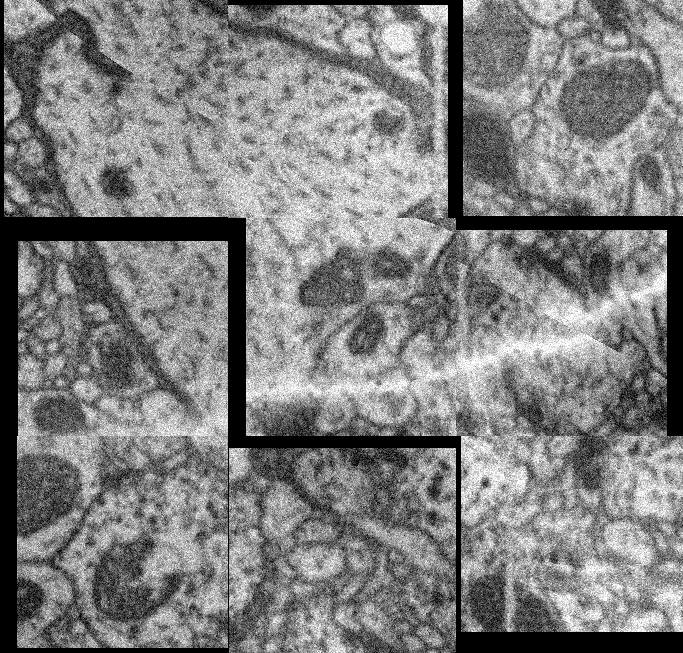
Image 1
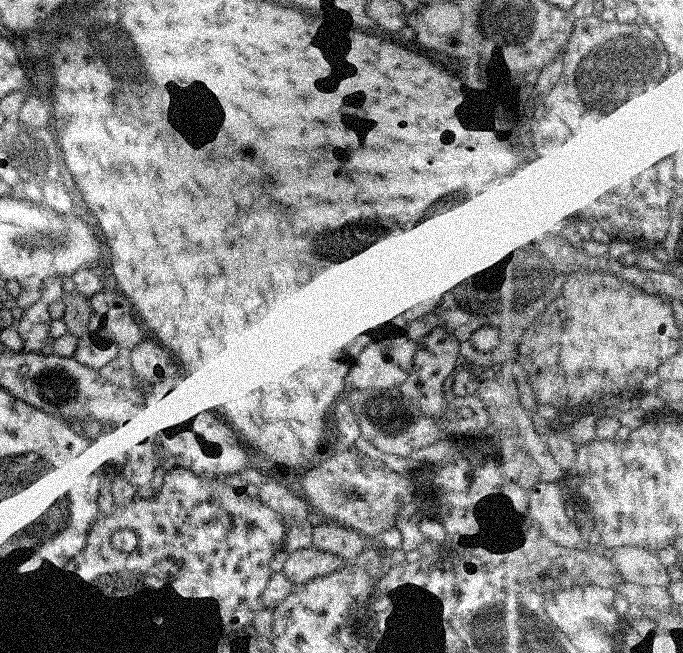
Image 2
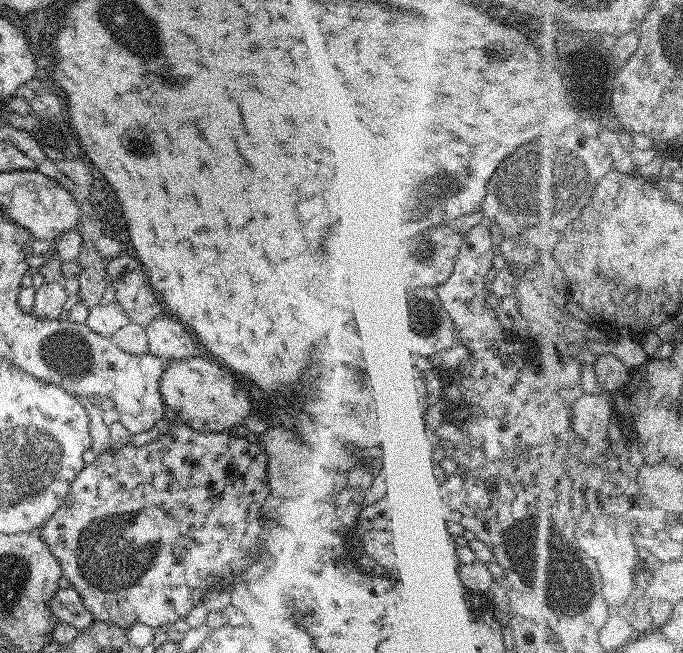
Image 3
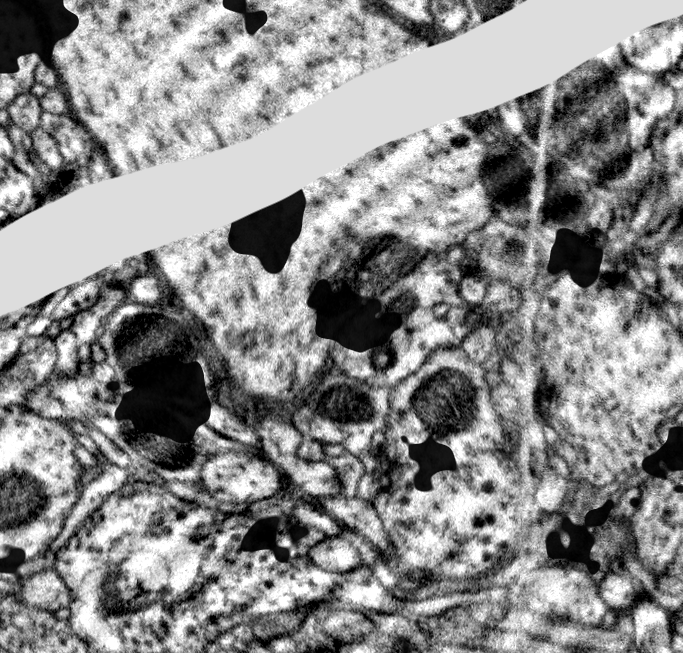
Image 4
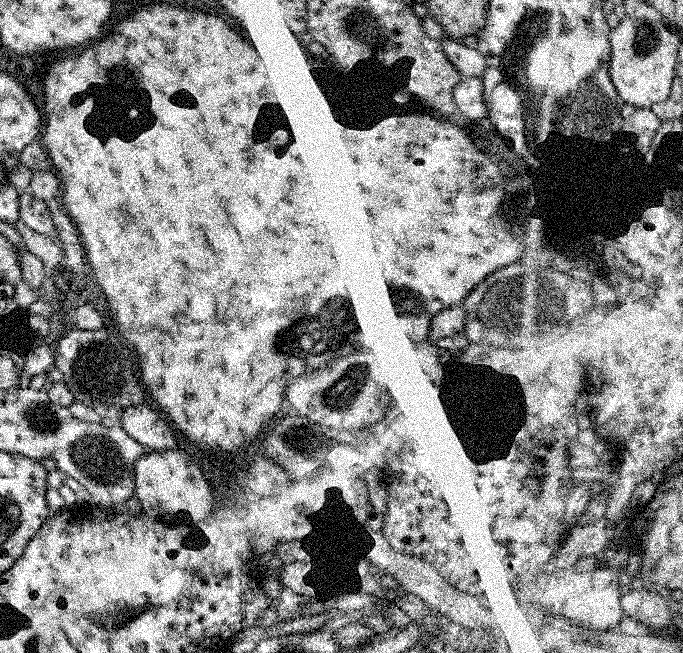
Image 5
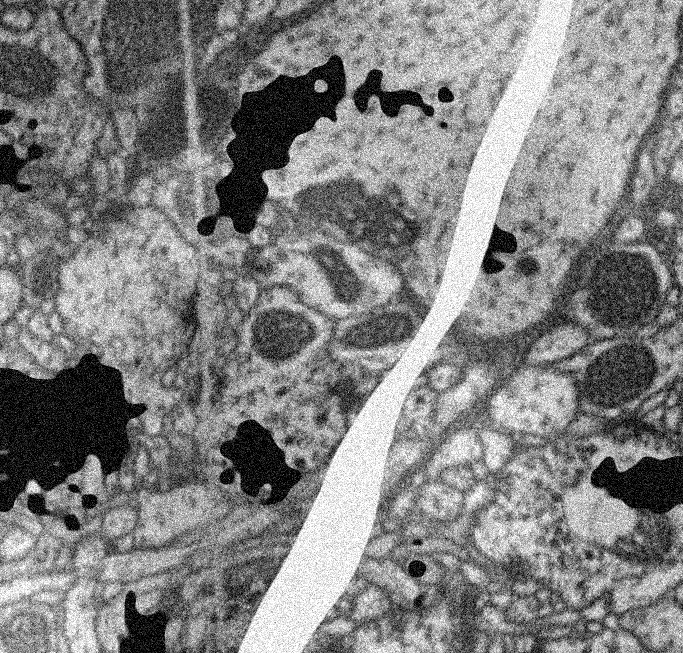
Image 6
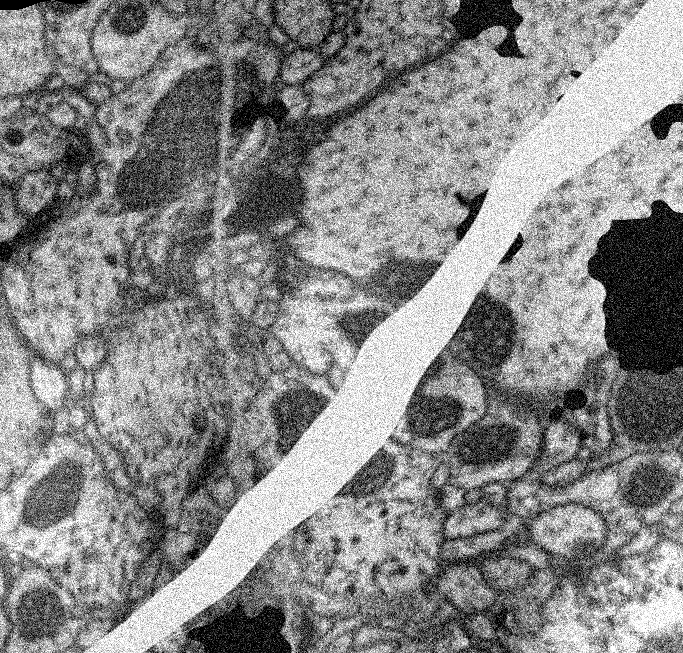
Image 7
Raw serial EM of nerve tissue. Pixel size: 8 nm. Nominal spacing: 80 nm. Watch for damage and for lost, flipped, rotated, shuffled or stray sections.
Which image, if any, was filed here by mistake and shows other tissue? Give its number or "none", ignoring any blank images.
none

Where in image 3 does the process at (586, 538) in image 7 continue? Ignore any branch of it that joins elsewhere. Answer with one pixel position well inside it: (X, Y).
(208, 400)

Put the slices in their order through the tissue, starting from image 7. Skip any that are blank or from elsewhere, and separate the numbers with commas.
7, 4, 6, 5, 1, 3, 2

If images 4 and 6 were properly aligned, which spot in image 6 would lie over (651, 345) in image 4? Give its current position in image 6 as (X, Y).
(94, 274)

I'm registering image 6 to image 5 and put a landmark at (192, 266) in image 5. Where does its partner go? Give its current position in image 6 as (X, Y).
(523, 172)

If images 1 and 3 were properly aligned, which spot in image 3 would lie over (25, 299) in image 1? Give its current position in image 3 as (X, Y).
(42, 233)

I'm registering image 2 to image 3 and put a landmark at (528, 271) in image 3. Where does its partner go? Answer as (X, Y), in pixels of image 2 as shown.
(490, 365)

